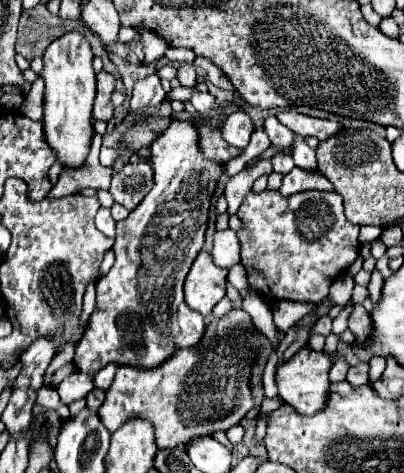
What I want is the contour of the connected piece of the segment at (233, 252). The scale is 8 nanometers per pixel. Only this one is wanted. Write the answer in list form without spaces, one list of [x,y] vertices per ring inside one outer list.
[[[233,230],[215,232],[213,236],[213,264],[219,268],[231,268],[239,262],[239,240]]]

